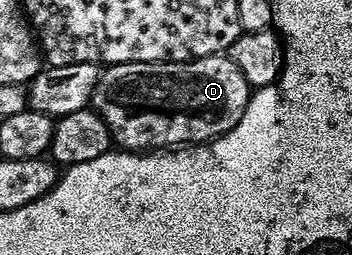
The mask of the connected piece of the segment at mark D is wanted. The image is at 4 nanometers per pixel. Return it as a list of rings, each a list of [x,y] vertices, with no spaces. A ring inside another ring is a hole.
[[[217,54],[215,56],[203,56],[197,60],[159,60],[151,64],[150,62],[134,62],[133,64],[113,64],[105,67],[100,73],[100,81],[94,86],[92,91],[91,107],[106,122],[112,139],[121,149],[129,152],[147,152],[149,150],[168,150],[173,146],[187,146],[190,144],[202,144],[205,140],[213,140],[219,136],[224,136],[226,130],[230,130],[242,118],[242,114],[248,105],[250,86],[246,78],[242,78],[242,70],[234,66],[234,62],[227,54]]]

